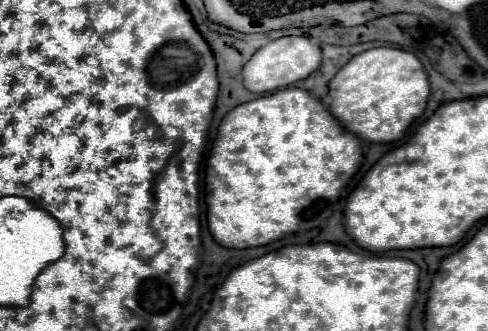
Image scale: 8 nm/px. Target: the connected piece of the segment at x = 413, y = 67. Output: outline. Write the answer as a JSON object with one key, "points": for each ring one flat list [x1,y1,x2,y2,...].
{"points":[[371,48,353,56,329,82,331,114,353,134,369,142,397,142,427,106,429,80,415,54,399,48]]}

